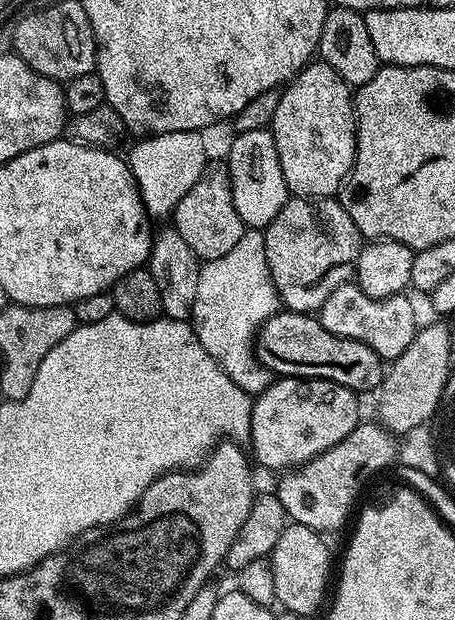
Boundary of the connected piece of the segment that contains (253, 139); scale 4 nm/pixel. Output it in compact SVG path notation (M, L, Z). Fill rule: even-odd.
M260 129L237 133L233 138L230 143L230 159L225 160L225 165L230 170L232 205L236 205L236 213L240 213L243 228L265 229L288 200L280 157L276 153L276 141L269 130Z

